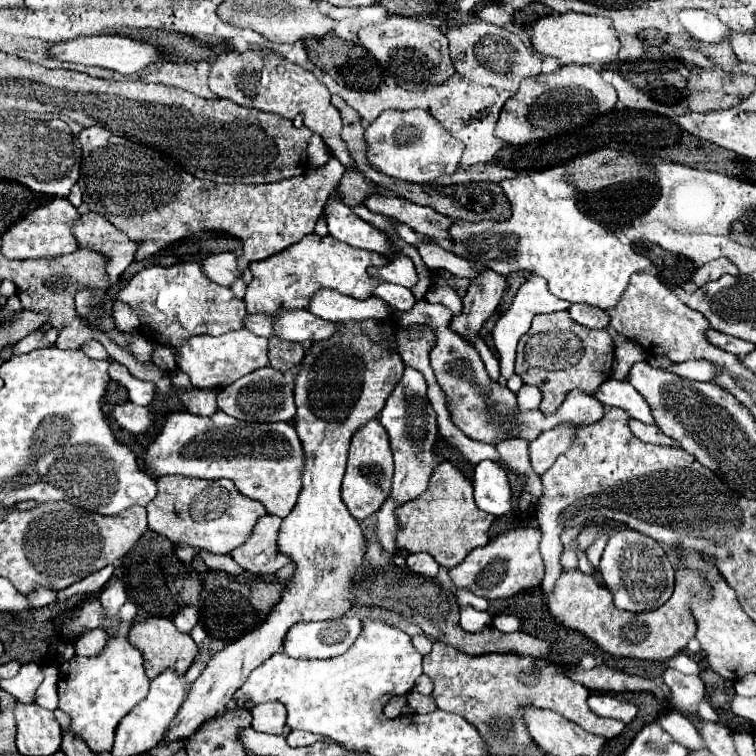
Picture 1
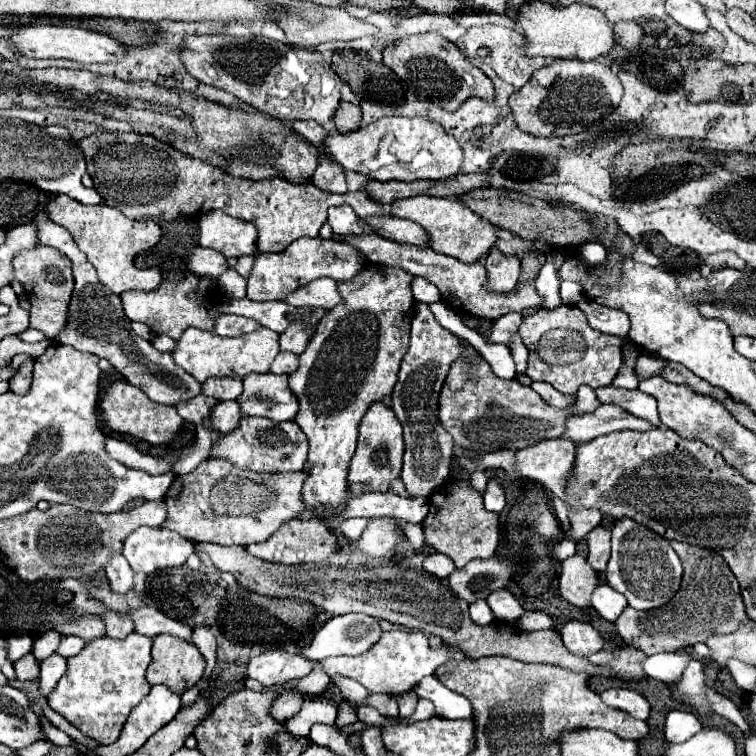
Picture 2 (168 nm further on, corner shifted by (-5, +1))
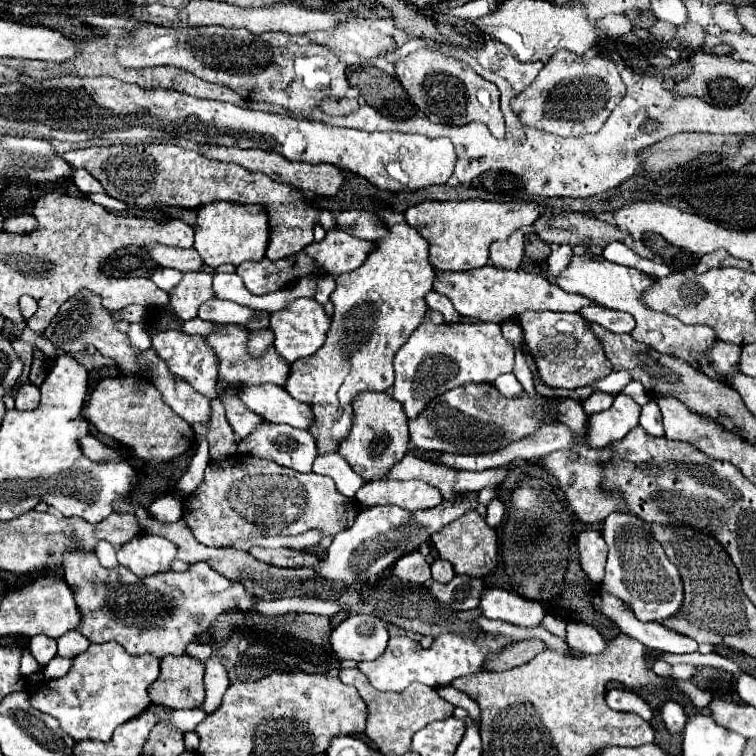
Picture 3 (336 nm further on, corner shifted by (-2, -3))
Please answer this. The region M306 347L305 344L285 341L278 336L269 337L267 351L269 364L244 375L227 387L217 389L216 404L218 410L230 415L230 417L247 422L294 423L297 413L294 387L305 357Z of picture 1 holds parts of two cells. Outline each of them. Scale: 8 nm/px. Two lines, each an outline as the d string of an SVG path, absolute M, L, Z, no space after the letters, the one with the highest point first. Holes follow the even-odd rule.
M278 336L269 337L268 341L268 360L274 369L288 371L291 367L302 364L306 345L295 343L295 341L285 341Z
M270 364L265 365L264 368L256 369L241 379L237 379L231 385L217 389L218 410L230 417L247 422L294 423L297 413L294 387L299 370L301 370L301 364L291 367L285 372L274 369Z

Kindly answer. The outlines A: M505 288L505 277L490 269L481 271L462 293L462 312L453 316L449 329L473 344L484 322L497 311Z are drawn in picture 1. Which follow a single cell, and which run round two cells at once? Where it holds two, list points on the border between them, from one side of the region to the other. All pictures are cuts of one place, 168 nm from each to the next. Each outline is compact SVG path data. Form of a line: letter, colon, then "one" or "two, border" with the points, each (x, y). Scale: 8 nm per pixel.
A: one

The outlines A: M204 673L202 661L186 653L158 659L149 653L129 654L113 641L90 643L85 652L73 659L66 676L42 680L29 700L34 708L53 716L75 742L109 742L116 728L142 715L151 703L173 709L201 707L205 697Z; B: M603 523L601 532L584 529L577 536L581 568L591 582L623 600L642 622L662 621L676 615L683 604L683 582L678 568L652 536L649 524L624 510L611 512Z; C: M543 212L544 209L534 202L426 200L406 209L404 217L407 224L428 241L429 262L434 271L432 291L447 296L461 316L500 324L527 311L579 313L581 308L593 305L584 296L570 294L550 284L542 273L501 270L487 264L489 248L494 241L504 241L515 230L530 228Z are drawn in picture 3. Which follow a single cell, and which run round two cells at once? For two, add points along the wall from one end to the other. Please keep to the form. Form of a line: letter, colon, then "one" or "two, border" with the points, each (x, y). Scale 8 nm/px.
A: two, border (159, 659), (158, 675), (147, 688), (151, 702)
B: two, border (601, 532), (601, 536), (606, 544), (607, 554), (604, 574), (598, 584)
C: two, border (486, 265), (467, 270), (433, 269)

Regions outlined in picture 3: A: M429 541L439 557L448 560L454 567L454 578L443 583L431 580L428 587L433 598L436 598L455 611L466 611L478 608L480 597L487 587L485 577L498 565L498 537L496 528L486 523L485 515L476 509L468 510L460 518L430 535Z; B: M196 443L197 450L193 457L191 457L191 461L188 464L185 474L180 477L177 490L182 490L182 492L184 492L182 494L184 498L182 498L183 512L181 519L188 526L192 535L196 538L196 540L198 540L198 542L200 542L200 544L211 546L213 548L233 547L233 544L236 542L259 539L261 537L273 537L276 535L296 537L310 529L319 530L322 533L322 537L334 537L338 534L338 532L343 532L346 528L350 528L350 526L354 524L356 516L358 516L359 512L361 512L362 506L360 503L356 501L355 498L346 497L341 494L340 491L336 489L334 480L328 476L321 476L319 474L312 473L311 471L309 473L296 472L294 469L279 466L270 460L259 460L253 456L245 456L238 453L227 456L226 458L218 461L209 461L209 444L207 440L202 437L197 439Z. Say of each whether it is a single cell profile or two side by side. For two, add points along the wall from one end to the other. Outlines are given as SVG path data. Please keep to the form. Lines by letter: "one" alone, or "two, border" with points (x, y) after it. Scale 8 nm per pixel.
A: two, border (455, 574), (465, 573), (484, 579)
B: two, border (209, 461), (203, 468), (201, 481), (192, 491), (184, 496)

